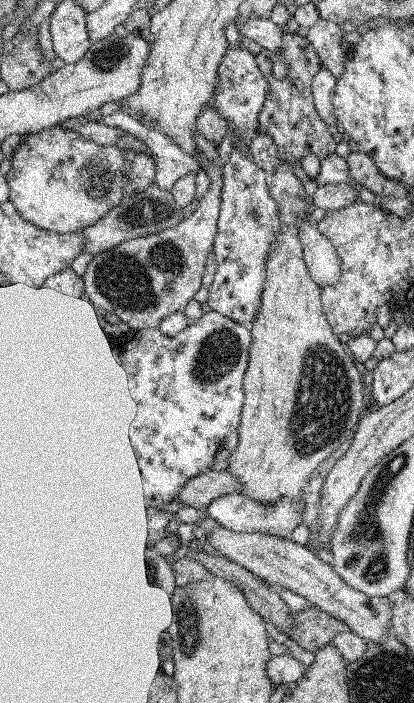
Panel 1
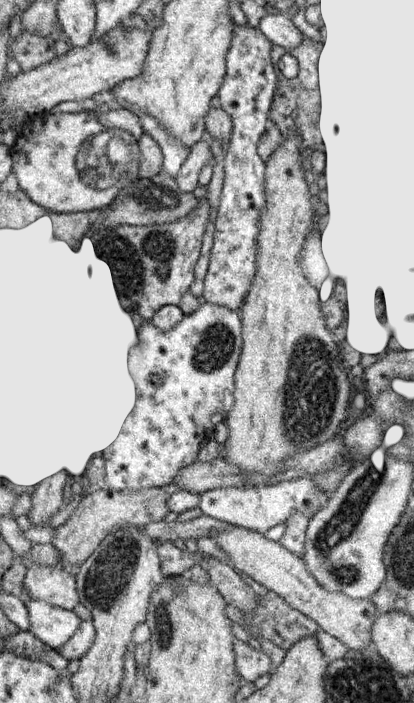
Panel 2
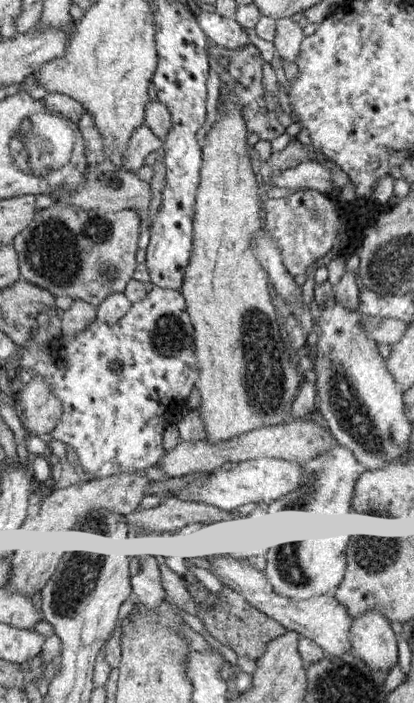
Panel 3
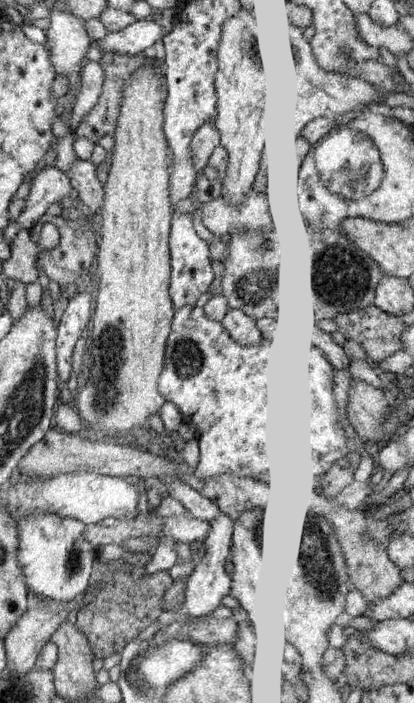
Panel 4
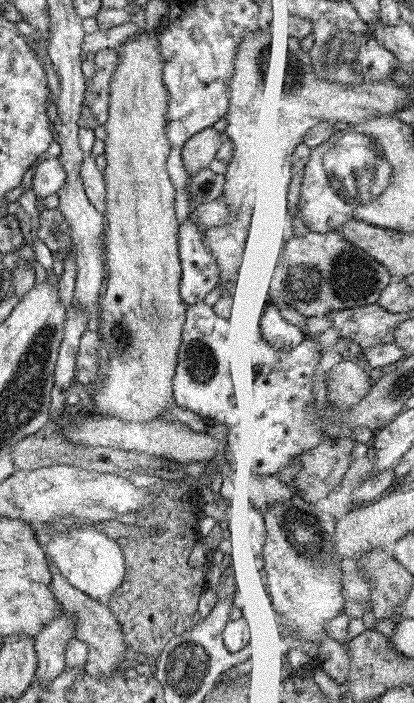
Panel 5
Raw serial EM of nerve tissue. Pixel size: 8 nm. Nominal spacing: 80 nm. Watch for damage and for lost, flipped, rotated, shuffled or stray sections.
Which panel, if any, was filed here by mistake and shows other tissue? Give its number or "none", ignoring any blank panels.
none

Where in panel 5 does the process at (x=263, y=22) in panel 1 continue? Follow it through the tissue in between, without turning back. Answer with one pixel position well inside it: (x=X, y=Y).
(x=101, y=40)

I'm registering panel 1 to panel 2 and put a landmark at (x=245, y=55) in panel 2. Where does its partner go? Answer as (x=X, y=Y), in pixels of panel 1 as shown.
(x=235, y=62)

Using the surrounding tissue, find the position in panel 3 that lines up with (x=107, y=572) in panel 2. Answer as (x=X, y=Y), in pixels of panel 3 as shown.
(x=73, y=584)

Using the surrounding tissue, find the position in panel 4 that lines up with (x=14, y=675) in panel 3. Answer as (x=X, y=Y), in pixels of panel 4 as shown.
(x=376, y=666)

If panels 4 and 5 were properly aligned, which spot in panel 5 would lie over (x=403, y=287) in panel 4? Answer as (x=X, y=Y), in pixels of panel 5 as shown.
(x=408, y=287)

